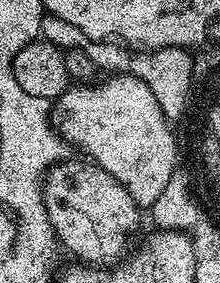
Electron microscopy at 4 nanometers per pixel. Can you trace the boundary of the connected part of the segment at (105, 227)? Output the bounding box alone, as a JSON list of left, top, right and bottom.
[44,158,142,266]

